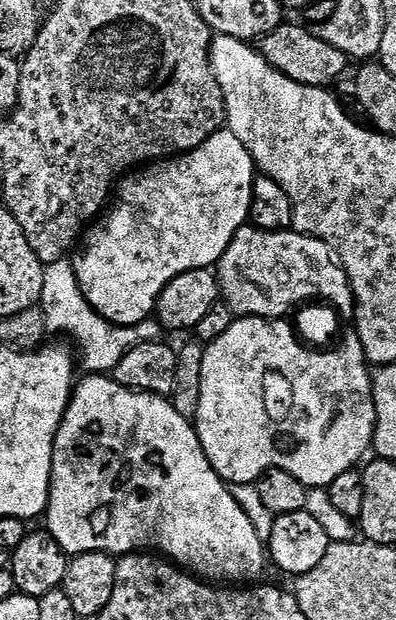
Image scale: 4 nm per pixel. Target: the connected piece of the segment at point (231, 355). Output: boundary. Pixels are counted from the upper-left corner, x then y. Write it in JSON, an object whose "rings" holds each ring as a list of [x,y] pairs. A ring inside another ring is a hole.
{"rings":[[[246,315],[237,317],[230,325],[230,329],[226,329],[226,333],[222,333],[222,337],[218,337],[218,341],[205,346],[202,357],[200,400],[198,401],[198,413],[194,420],[194,426],[210,465],[229,485],[237,483],[255,484],[262,473],[277,467],[278,469],[286,469],[286,473],[298,477],[298,481],[302,481],[304,487],[326,489],[332,484],[334,477],[353,470],[365,458],[363,455],[372,447],[372,438],[376,432],[376,406],[372,396],[373,372],[370,370],[368,358],[364,356],[362,341],[358,337],[358,333],[353,333],[352,339],[348,339],[348,343],[344,343],[344,351],[336,351],[336,355],[319,355],[315,349],[307,345],[296,347],[299,339],[300,336],[297,335],[295,326],[287,318],[263,319],[262,317]]]}

